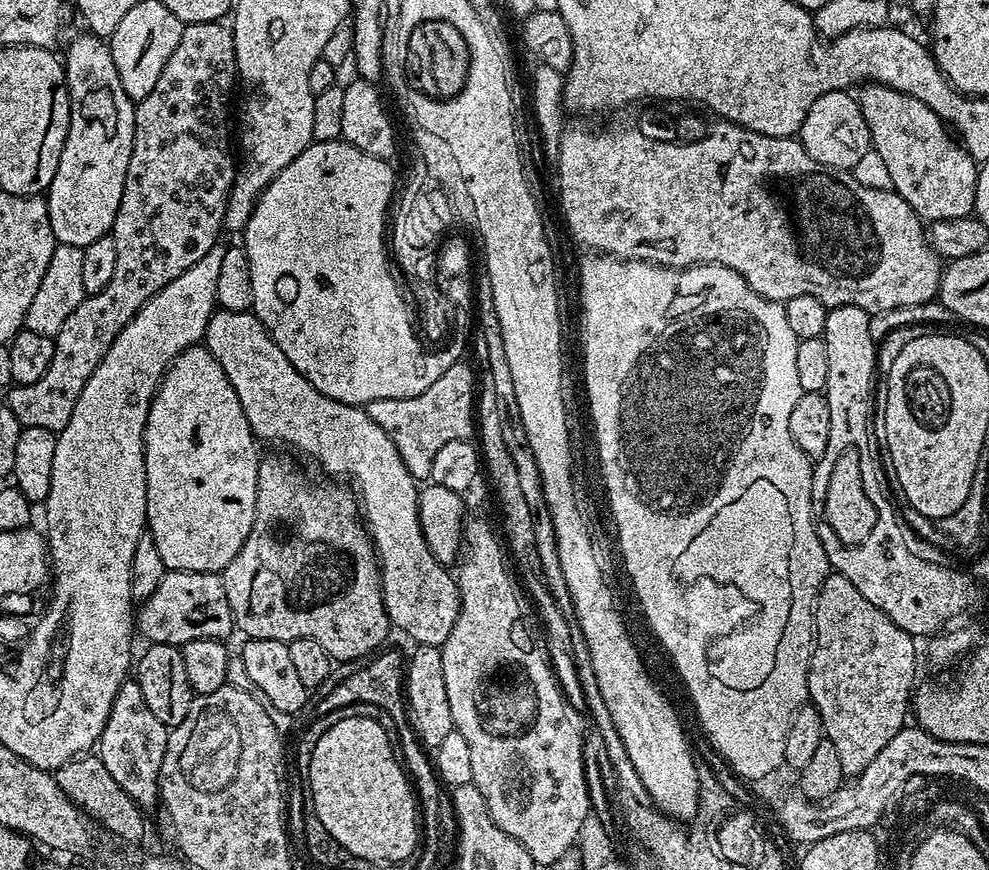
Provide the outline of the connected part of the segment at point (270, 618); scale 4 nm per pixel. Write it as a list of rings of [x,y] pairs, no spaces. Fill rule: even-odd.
[[[264,456],[258,466],[258,478],[256,479],[256,513],[254,514],[254,526],[250,526],[250,534],[246,538],[246,542],[242,546],[242,550],[238,550],[238,554],[234,554],[234,562],[230,562],[230,566],[226,566],[222,573],[222,579],[226,586],[226,600],[230,602],[230,610],[232,611],[232,622],[237,629],[240,628],[245,633],[245,637],[257,640],[258,638],[270,638],[271,640],[290,641],[294,638],[314,638],[314,642],[319,642],[321,646],[326,649],[326,654],[332,656],[333,661],[340,662],[340,660],[356,660],[355,662],[363,661],[365,658],[371,657],[373,653],[381,647],[380,643],[388,636],[388,628],[390,629],[390,621],[388,619],[388,612],[384,608],[384,589],[380,586],[380,565],[376,555],[376,549],[373,545],[371,536],[368,535],[368,529],[365,521],[362,519],[362,505],[358,499],[357,493],[351,487],[343,488],[343,483],[332,482],[336,484],[311,484],[302,473],[296,472],[296,468],[284,456]]]

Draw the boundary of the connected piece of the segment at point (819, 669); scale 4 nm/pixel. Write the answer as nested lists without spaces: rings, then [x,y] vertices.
[[[833,571],[822,582],[814,605],[814,643],[812,661],[808,664],[808,700],[816,705],[822,718],[827,740],[838,750],[838,762],[842,762],[845,777],[860,775],[882,746],[905,727],[910,716],[910,701],[914,695],[916,676],[917,641],[906,630],[894,626],[874,602],[862,598],[854,582],[841,572]]]

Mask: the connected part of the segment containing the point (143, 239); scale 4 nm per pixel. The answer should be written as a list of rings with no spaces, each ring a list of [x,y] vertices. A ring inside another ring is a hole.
[[[211,20],[186,24],[170,62],[162,69],[162,75],[154,85],[154,90],[136,105],[134,122],[134,142],[130,162],[126,166],[126,182],[118,214],[112,223],[110,233],[114,250],[118,250],[118,263],[114,266],[114,278],[102,290],[93,296],[85,296],[84,301],[62,322],[62,330],[54,337],[54,359],[46,374],[33,384],[21,384],[7,389],[6,399],[14,418],[26,428],[41,428],[57,434],[70,422],[74,406],[78,406],[78,394],[82,386],[94,374],[102,362],[106,350],[118,338],[121,330],[138,314],[138,310],[156,293],[166,286],[178,274],[190,270],[198,258],[206,255],[221,239],[226,214],[226,202],[236,177],[237,161],[232,161],[234,148],[228,145],[228,99],[232,96],[232,87],[237,87],[236,55],[232,29],[227,23]]]

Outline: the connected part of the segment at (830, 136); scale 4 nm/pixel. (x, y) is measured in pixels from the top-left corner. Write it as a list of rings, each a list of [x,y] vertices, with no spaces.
[[[848,90],[819,96],[802,122],[798,139],[806,154],[829,170],[855,170],[858,162],[869,155],[872,146],[872,135],[866,126],[859,99]]]

